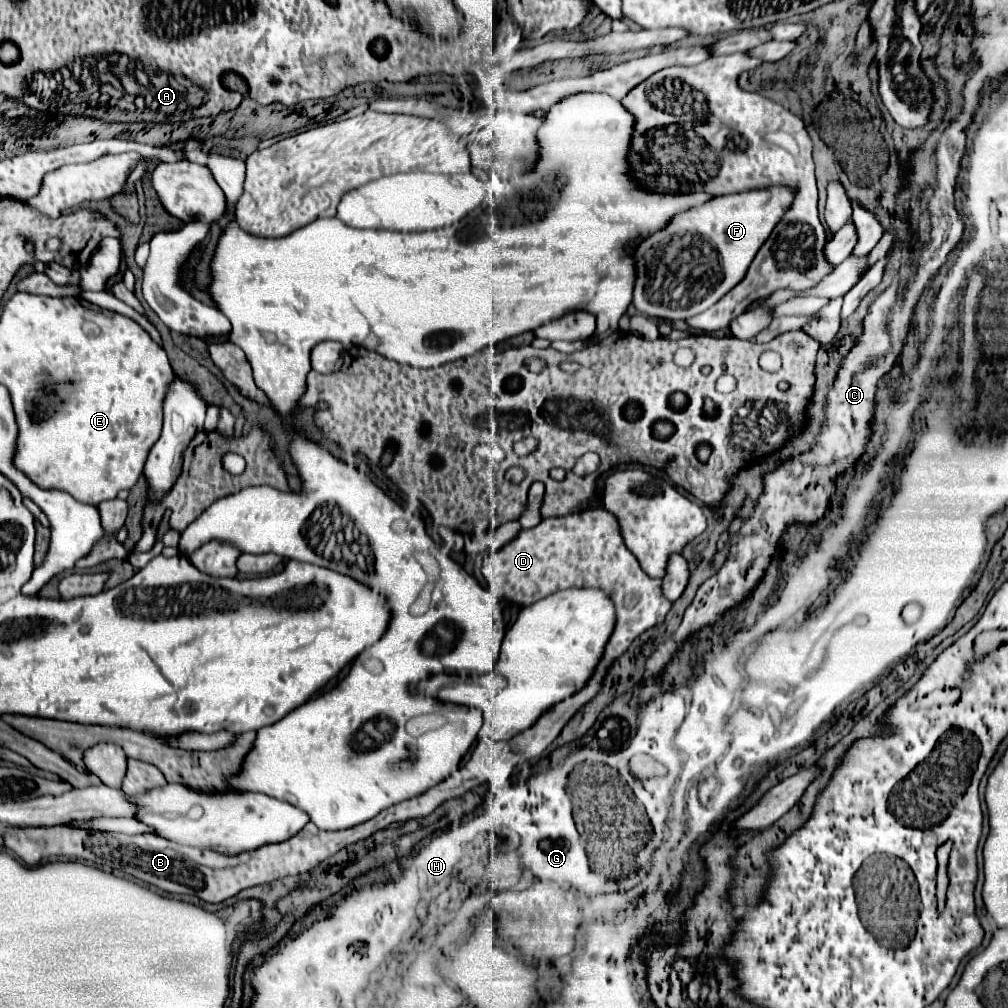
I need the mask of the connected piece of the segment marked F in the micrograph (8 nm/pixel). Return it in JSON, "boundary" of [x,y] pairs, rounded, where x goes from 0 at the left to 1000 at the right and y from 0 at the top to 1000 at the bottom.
{"boundary":[[[764,184],[760,188],[746,188],[740,191],[708,195],[706,199],[688,205],[687,209],[681,209],[679,213],[671,213],[663,229],[655,229],[655,233],[641,237],[631,247],[633,277],[631,277],[627,303],[637,313],[653,314],[661,318],[681,318],[683,314],[700,309],[738,277],[750,249],[762,237],[766,227],[774,221],[778,211],[786,205],[788,195],[790,195],[788,186]]]}

